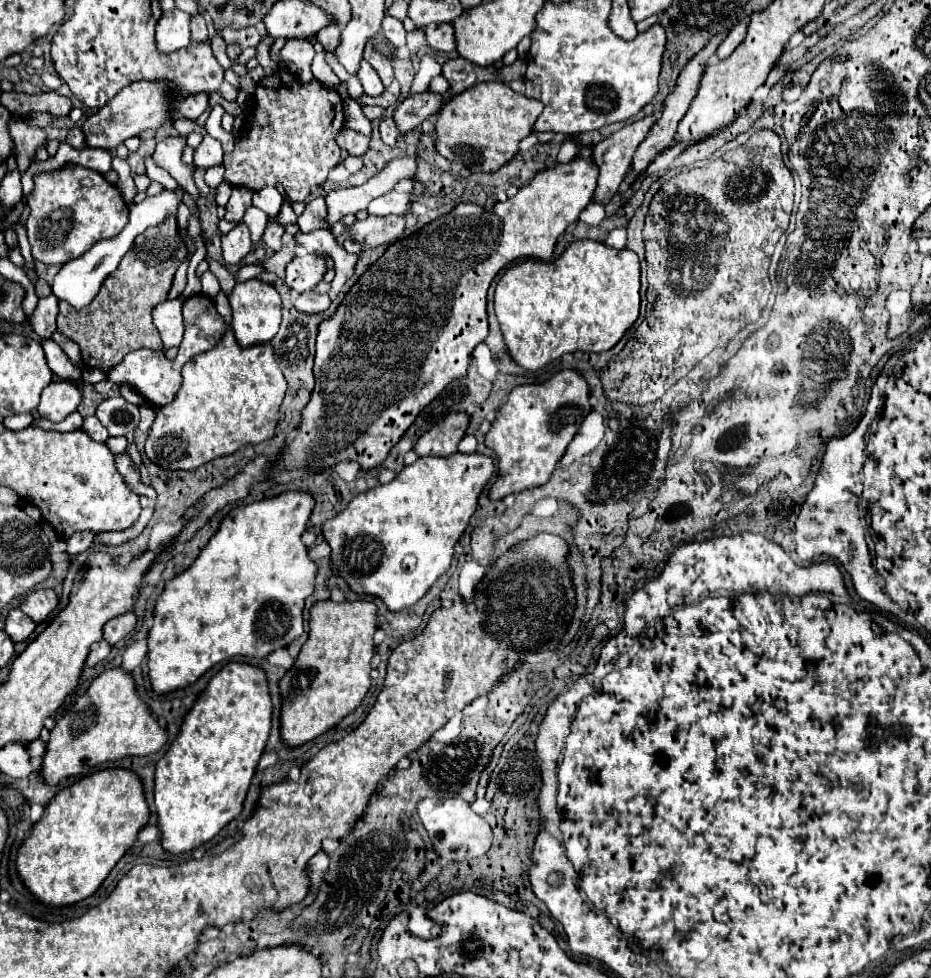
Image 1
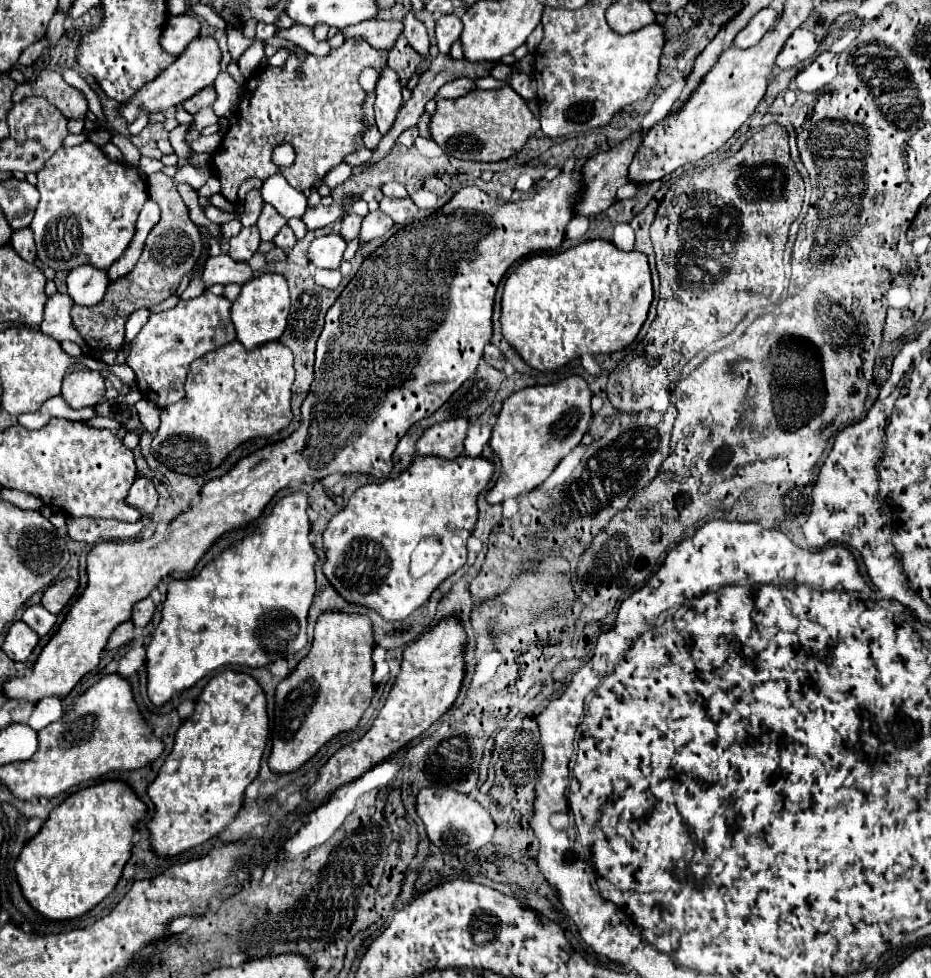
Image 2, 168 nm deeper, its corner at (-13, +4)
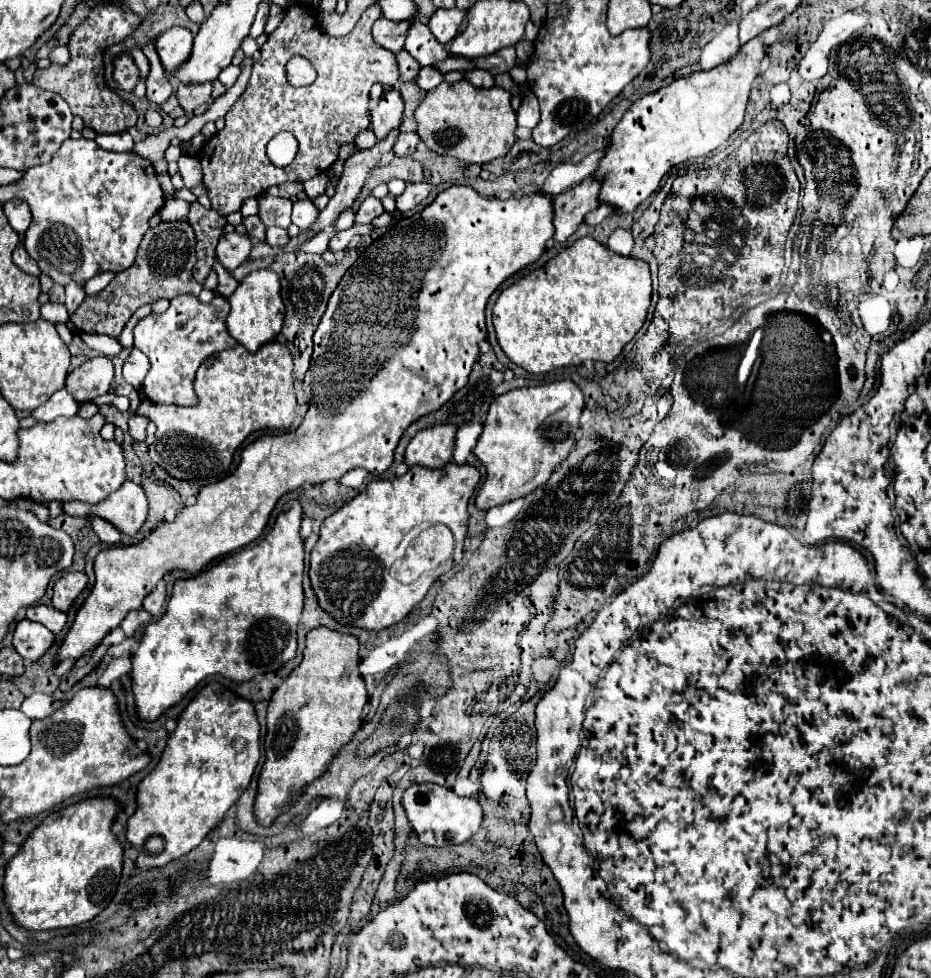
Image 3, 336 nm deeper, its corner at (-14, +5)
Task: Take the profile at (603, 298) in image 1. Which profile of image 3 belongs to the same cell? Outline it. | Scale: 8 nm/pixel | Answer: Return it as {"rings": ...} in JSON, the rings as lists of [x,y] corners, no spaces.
{"rings":[[[582,237],[560,251],[544,267],[522,275],[506,287],[494,305],[494,327],[502,351],[528,373],[546,373],[566,365],[580,365],[586,359],[610,363],[624,345],[640,331],[652,297],[648,263],[618,255],[592,237]]]}

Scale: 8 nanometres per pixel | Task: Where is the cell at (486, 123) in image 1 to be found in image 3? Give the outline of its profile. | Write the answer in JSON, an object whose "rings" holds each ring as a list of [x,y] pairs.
{"rings":[[[468,81],[440,83],[428,91],[414,113],[420,139],[438,155],[456,157],[464,163],[488,163],[508,153],[516,141],[516,113],[510,107],[510,93],[502,87],[478,89]]]}

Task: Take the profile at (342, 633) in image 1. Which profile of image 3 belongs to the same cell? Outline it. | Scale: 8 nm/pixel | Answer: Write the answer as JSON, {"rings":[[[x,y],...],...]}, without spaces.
{"rings":[[[316,627],[308,631],[302,663],[274,691],[268,705],[268,731],[264,739],[266,763],[258,779],[258,797],[254,803],[262,825],[270,825],[302,793],[306,783],[320,777],[334,753],[360,729],[368,691],[358,671],[358,649],[358,637]]]}

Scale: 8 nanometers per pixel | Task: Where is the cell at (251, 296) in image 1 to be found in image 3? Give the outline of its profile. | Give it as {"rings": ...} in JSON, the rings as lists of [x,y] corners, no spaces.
{"rings":[[[272,269],[252,271],[244,277],[244,281],[238,285],[238,289],[230,295],[230,315],[226,319],[228,333],[244,345],[248,351],[258,351],[264,343],[274,341],[274,337],[280,333],[284,323],[284,301],[280,295],[280,279]]]}

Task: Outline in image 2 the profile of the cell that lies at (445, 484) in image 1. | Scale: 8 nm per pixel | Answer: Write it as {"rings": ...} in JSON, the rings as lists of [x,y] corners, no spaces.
{"rings":[[[415,456],[411,466],[397,478],[361,486],[349,498],[349,504],[329,520],[323,532],[323,548],[325,548],[323,574],[337,590],[337,594],[347,602],[375,610],[387,622],[405,620],[409,614],[413,614],[421,604],[429,600],[433,590],[445,578],[455,574],[467,562],[465,546],[477,522],[477,494],[483,488],[487,488],[491,476],[493,476],[493,464],[485,458],[459,456],[455,460],[447,460],[435,456],[425,456],[425,458]]]}

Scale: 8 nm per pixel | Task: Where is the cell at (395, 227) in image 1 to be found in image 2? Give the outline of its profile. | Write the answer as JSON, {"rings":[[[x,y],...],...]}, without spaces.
{"rings":[[[383,198],[379,202],[381,210],[393,218],[397,224],[407,224],[417,218],[417,206],[413,204],[411,198]]]}

